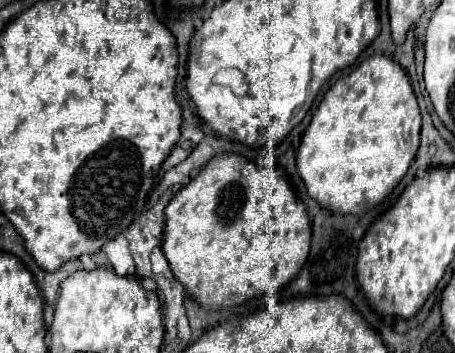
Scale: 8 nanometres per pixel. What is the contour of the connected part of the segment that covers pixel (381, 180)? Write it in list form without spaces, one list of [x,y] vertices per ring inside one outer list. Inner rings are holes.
[[[384,54],[366,58],[356,70],[330,86],[302,136],[296,152],[296,166],[308,194],[332,212],[364,214],[374,208],[396,188],[416,156],[420,144],[420,122],[420,108],[410,86],[410,78],[402,66]]]

